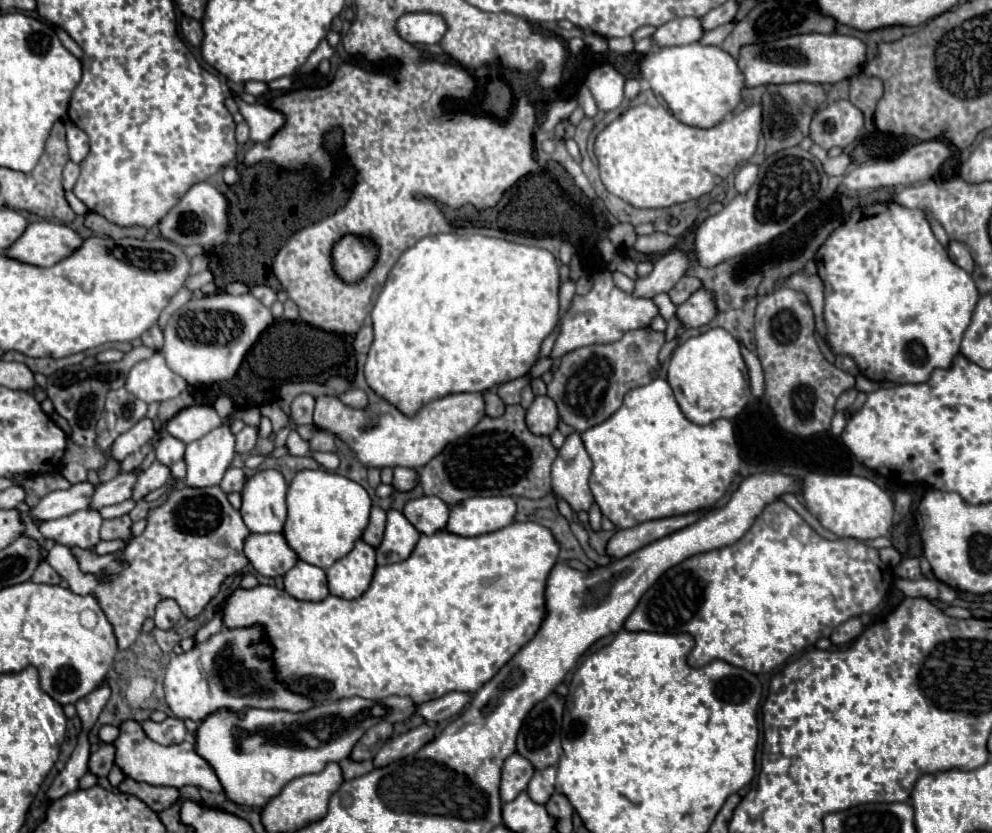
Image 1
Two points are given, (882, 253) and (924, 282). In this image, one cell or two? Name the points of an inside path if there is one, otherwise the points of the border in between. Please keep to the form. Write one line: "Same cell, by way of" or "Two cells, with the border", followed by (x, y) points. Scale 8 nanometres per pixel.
Same cell, by way of (921, 283)

